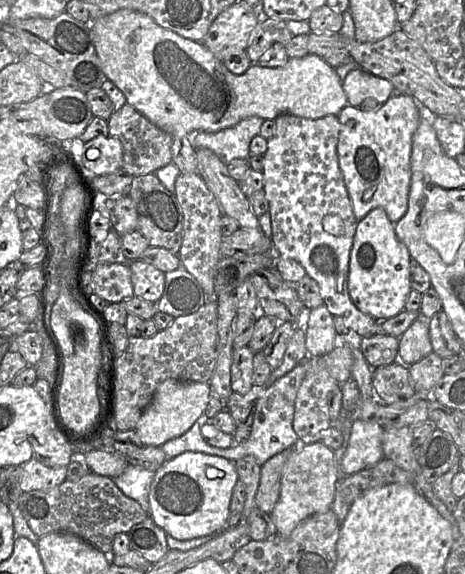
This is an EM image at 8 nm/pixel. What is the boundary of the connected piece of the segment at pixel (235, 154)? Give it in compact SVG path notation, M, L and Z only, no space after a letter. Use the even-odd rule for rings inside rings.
M250 116L230 128L217 132L194 131L188 135L189 142L196 149L212 150L223 161L248 159L251 140L260 134L264 120L259 116Z

